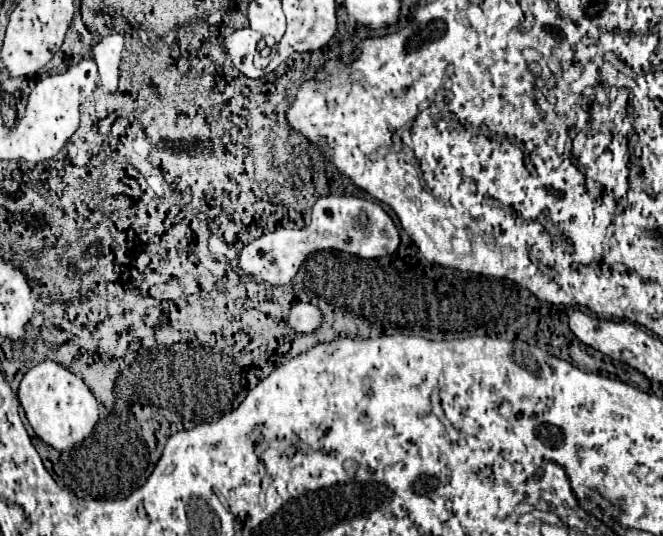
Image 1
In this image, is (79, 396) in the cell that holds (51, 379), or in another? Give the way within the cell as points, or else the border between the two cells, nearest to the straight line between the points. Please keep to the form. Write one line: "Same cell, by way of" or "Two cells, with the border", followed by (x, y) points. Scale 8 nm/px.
Same cell, by way of (65, 391)

